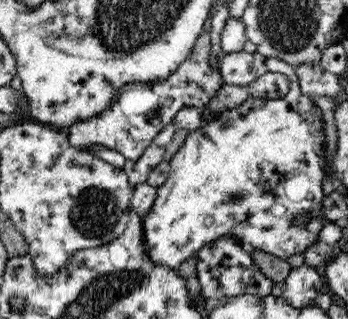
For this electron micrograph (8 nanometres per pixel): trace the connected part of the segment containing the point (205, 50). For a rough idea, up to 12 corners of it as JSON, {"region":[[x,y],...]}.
{"region":[[208,30],[164,81],[132,82],[109,108],[71,125],[136,161],[186,106],[209,107],[226,83]]}

